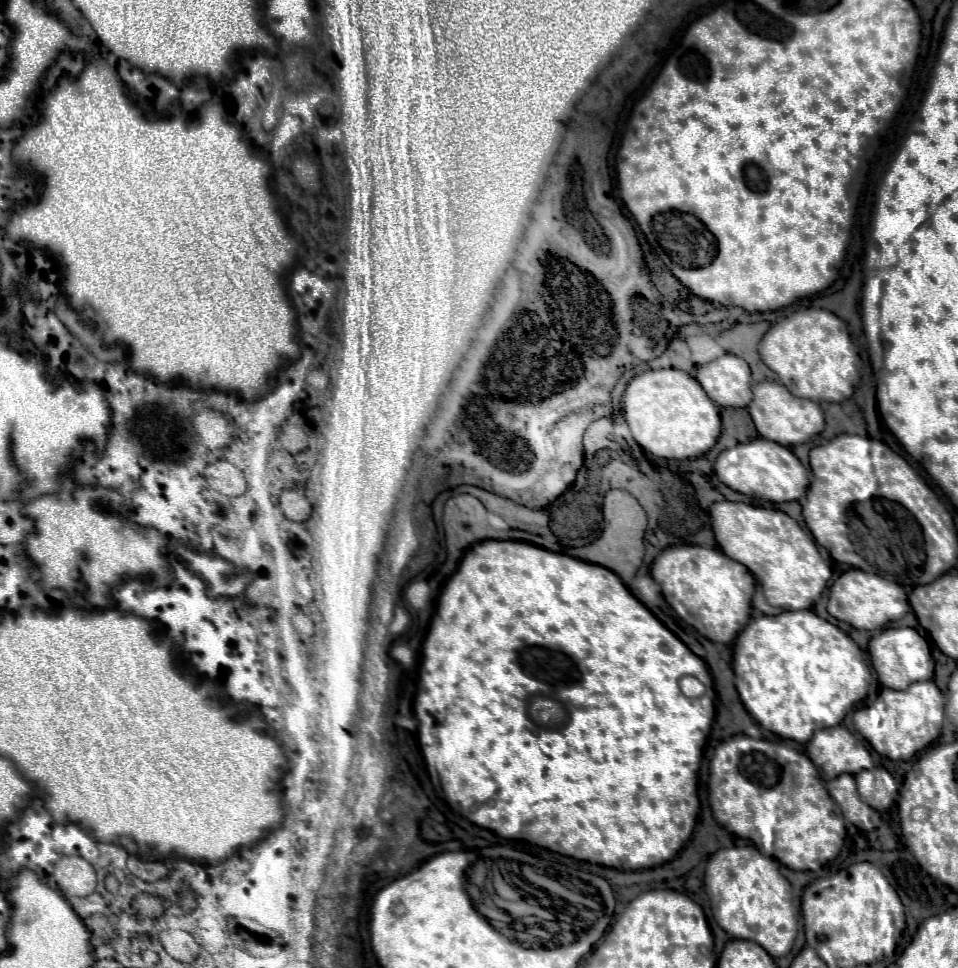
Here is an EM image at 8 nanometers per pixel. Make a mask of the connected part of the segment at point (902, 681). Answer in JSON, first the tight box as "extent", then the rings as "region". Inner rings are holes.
{"extent":[868,628,934,690],"region":[[[886,628],[878,636],[874,636],[868,644],[868,654],[872,658],[872,666],[878,672],[878,680],[886,688],[906,690],[912,682],[932,680],[934,676],[934,660],[930,656],[928,642],[914,628]]]}

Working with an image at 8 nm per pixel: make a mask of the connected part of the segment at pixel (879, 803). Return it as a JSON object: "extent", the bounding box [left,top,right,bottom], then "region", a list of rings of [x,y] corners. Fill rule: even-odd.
{"extent":[854,768,898,812],"region":[[[872,768],[854,776],[862,800],[878,812],[888,810],[898,798],[896,780],[886,768]]]}

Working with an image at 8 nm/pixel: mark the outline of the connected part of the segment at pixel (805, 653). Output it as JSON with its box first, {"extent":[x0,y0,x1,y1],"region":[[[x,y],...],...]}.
{"extent":[732,610,870,744],"region":[[[812,610],[752,618],[736,638],[732,668],[736,674],[736,690],[752,718],[762,728],[802,744],[810,740],[816,728],[838,726],[846,712],[866,698],[870,680],[870,670],[864,664],[864,652],[858,644],[838,626],[816,616]]]}

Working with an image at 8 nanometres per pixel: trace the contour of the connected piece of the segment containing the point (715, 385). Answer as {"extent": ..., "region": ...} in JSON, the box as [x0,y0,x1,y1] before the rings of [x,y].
{"extent":[696,354,752,408],"region":[[[724,354],[700,366],[696,380],[718,406],[744,408],[752,400],[750,368],[742,358],[734,354]]]}

